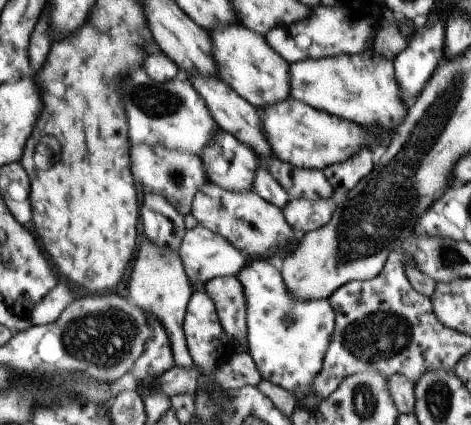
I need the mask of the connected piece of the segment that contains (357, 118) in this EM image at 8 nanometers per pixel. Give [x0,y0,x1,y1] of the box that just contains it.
[288,48,410,133]

